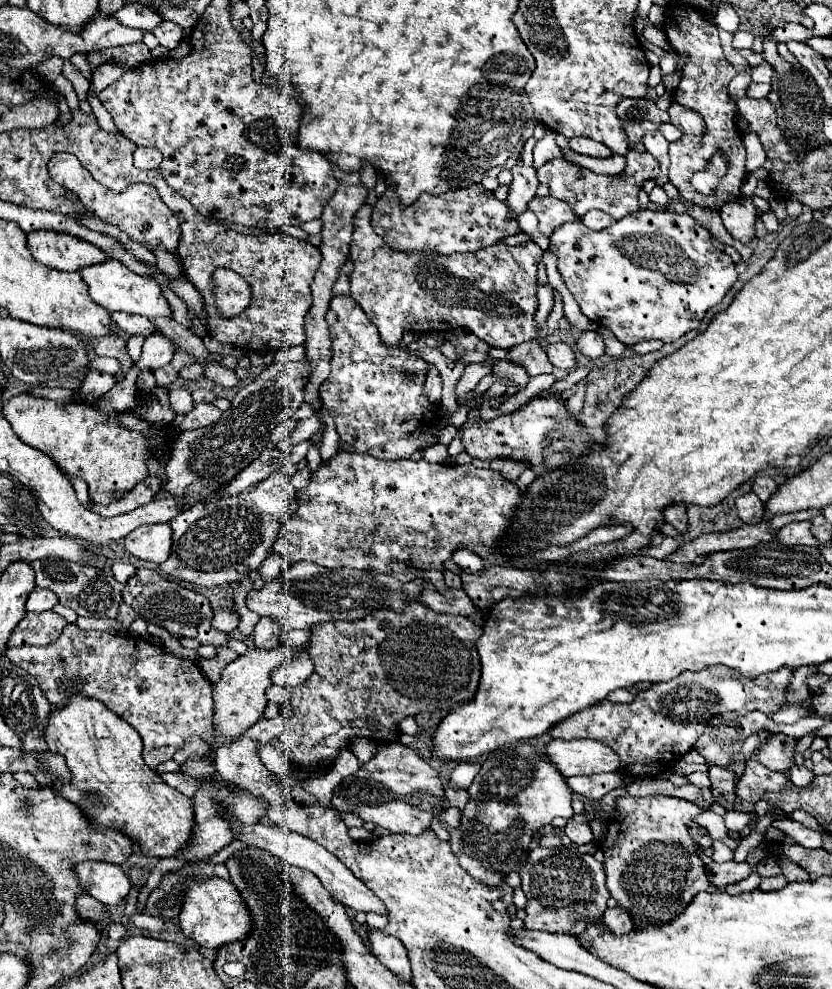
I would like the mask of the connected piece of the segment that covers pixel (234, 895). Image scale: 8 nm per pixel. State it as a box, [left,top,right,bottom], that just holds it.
[178,877,250,949]

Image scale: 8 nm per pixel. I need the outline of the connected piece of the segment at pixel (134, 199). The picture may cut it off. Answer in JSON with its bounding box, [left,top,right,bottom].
[48,153,180,253]

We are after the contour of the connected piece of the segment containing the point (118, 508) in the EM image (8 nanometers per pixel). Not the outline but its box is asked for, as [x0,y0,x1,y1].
[90,477,162,517]

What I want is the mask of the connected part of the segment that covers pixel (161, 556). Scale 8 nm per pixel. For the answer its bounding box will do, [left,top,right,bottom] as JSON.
[124,523,172,565]

